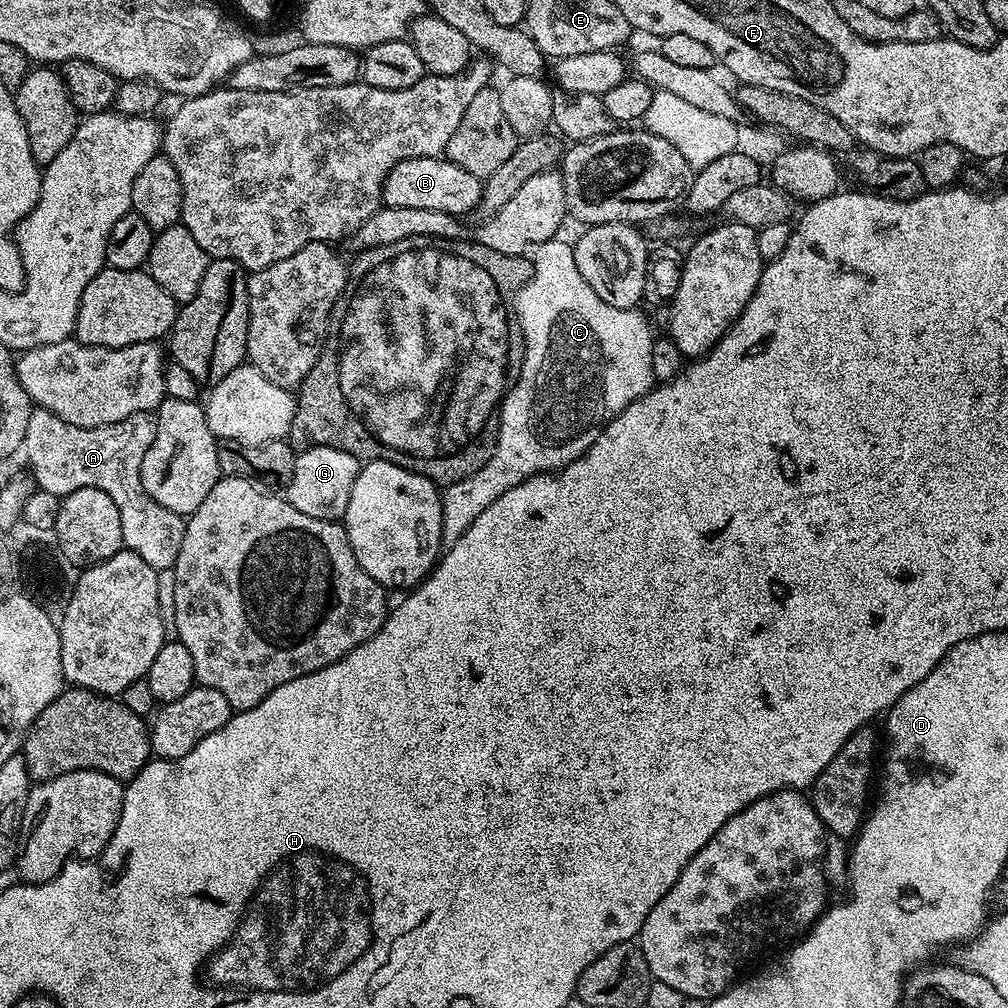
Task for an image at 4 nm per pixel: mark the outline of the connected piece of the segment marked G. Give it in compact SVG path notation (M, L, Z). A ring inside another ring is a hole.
M325 444L305 447L294 462L294 474L286 489L286 499L294 506L294 510L302 510L302 514L306 514L310 518L343 521L346 506L350 506L350 490L354 490L354 482L358 478L361 467L361 460L353 452L338 450Z

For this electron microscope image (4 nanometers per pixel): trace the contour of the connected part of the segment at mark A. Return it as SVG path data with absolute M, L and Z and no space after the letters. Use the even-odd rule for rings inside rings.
M33 407L30 422L26 422L22 456L28 459L32 467L30 474L41 492L63 498L74 490L93 488L110 494L114 506L118 506L118 518L122 518L124 548L150 562L152 568L173 569L178 550L182 550L185 517L166 510L166 506L158 506L158 502L146 494L140 477L142 458L146 458L155 433L155 419L147 412L139 412L110 426L83 428L62 422L62 418L50 414L50 410Z

